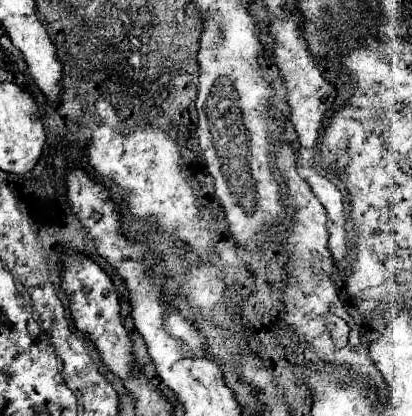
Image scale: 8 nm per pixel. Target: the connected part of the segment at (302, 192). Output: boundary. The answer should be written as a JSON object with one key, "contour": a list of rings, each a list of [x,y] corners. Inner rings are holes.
{"contour":[[[282,144],[276,150],[276,166],[280,174],[284,176],[292,204],[296,206],[296,218],[292,224],[292,234],[286,240],[286,250],[290,254],[288,262],[288,282],[290,286],[284,290],[284,314],[288,324],[296,328],[296,332],[314,348],[318,358],[334,364],[350,364],[354,354],[362,346],[362,334],[360,326],[354,322],[354,318],[348,314],[346,306],[340,302],[336,284],[334,284],[334,264],[332,254],[328,250],[328,228],[326,228],[326,210],[310,190],[308,182],[296,172],[296,156],[290,150],[290,146]],[[326,314],[336,314],[338,318],[346,320],[350,326],[350,342],[344,348],[338,348],[324,324]]]}

